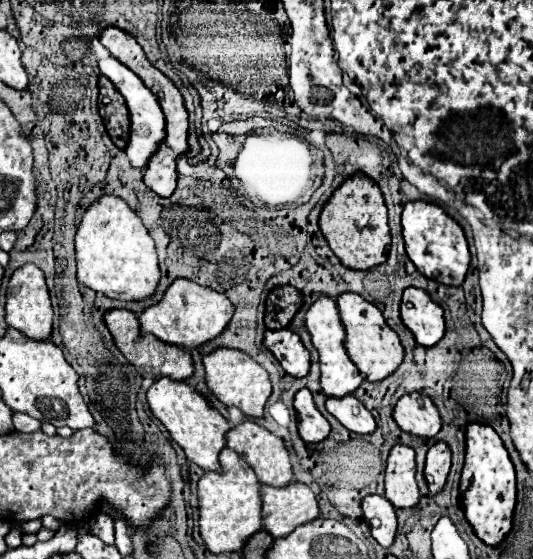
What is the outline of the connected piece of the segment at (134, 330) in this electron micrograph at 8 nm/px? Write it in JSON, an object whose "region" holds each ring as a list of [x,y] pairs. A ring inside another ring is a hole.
{"region":[[[106,310],[104,312],[104,322],[114,338],[116,348],[124,354],[124,358],[144,376],[144,378],[152,378],[158,380],[162,376],[168,376],[172,380],[184,380],[192,374],[192,358],[184,348],[176,348],[172,344],[164,344],[162,340],[158,340],[156,336],[148,334],[148,336],[140,336],[140,326],[138,326],[138,318],[134,312],[130,310]]]}

